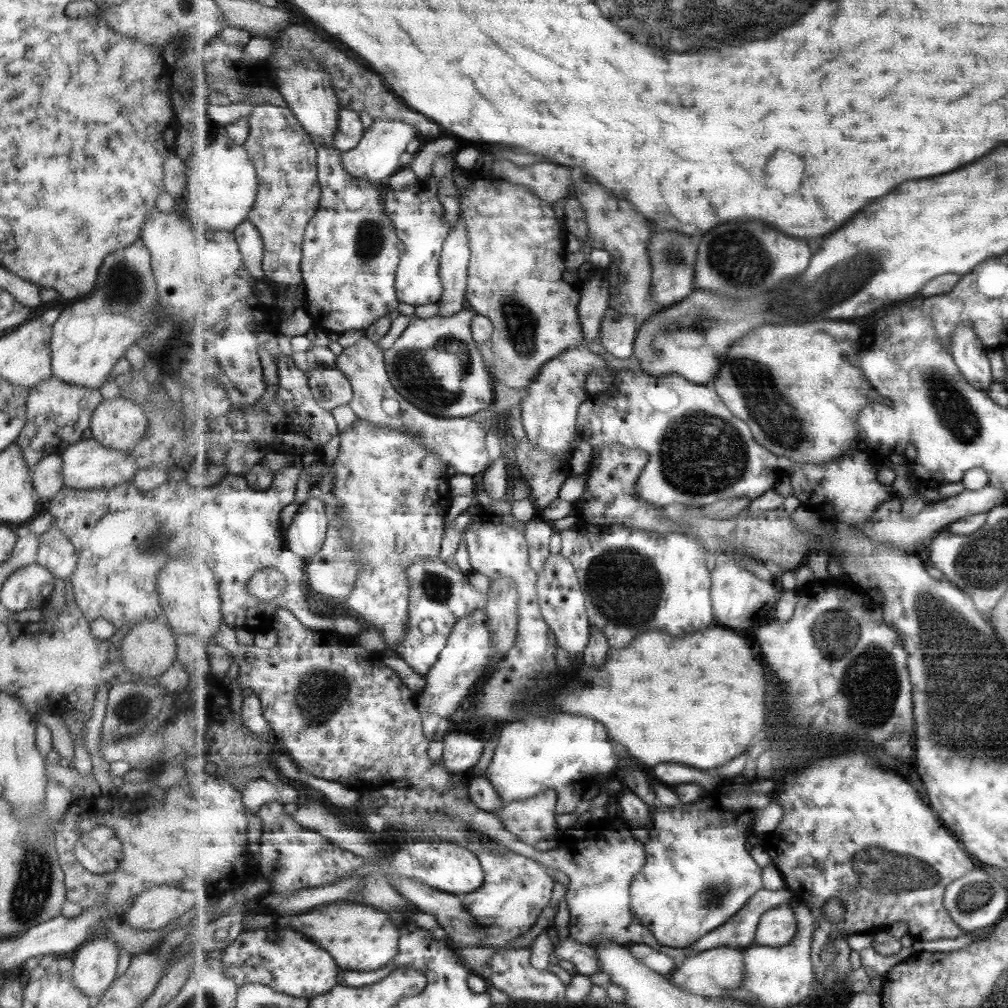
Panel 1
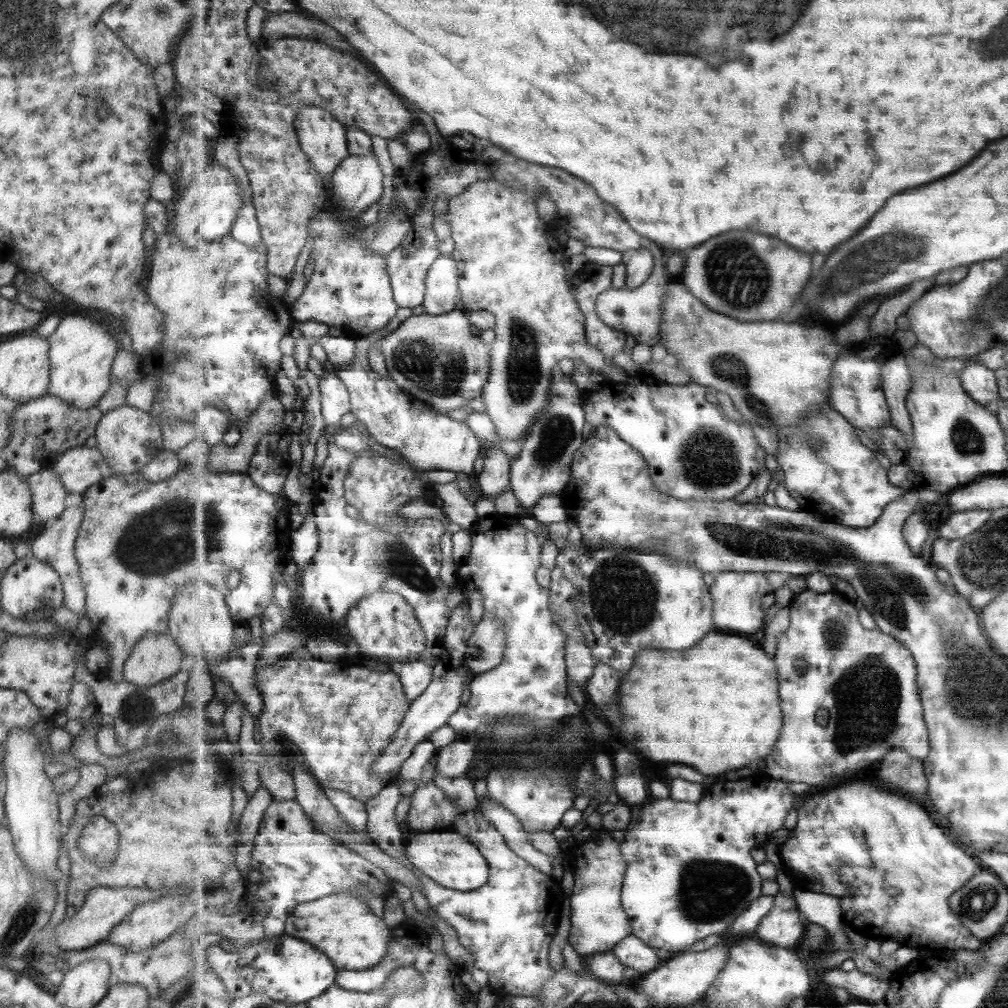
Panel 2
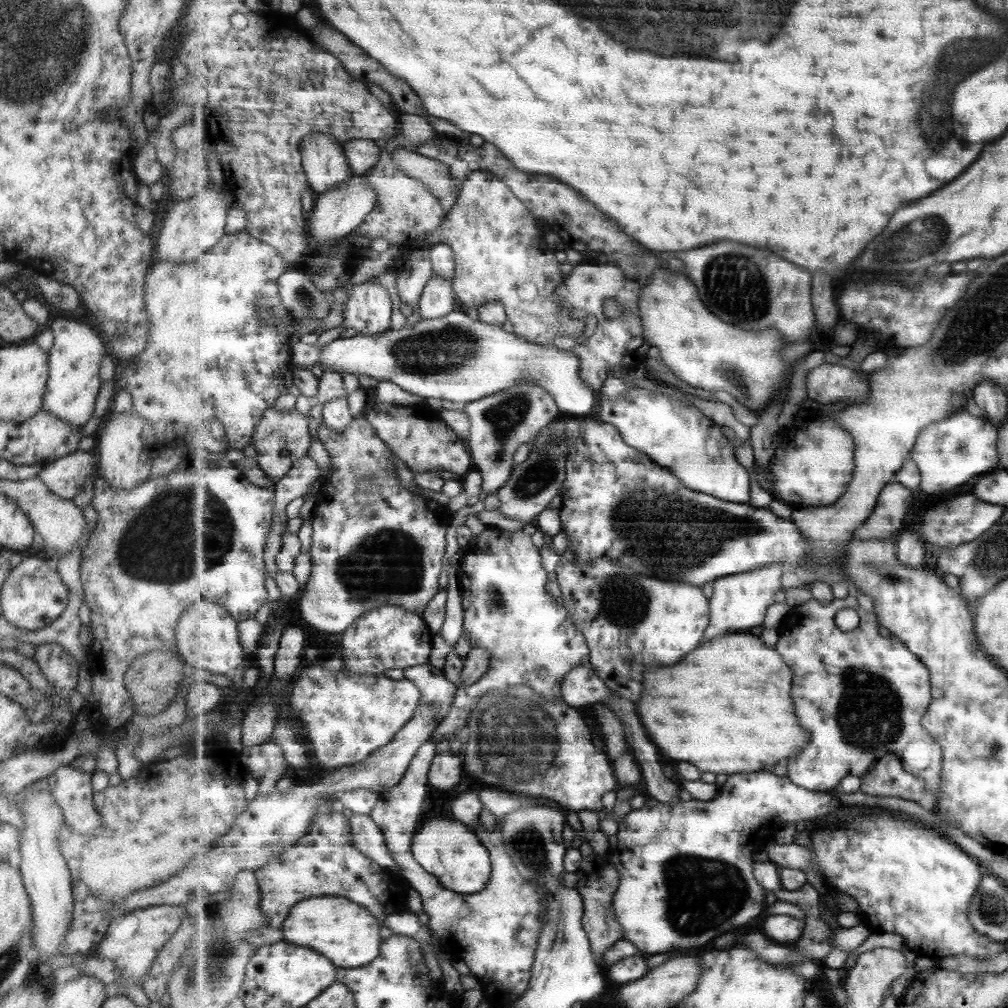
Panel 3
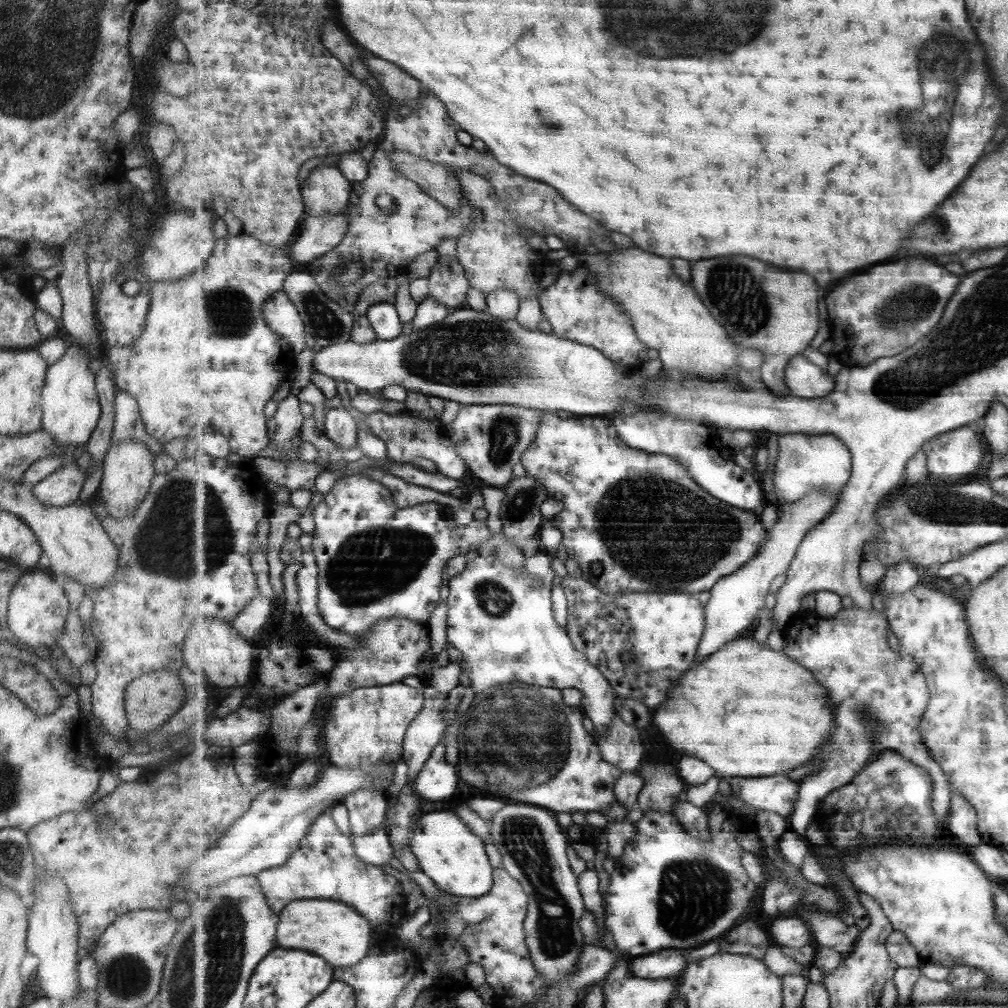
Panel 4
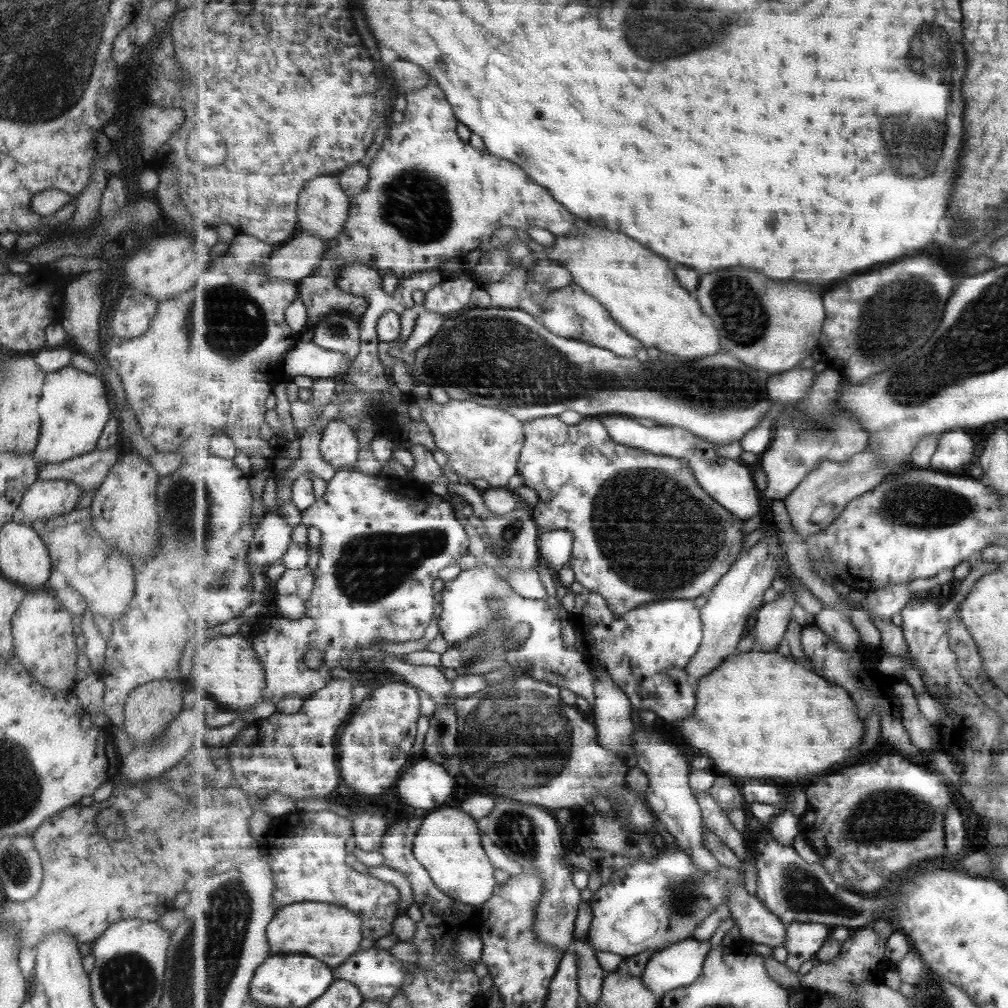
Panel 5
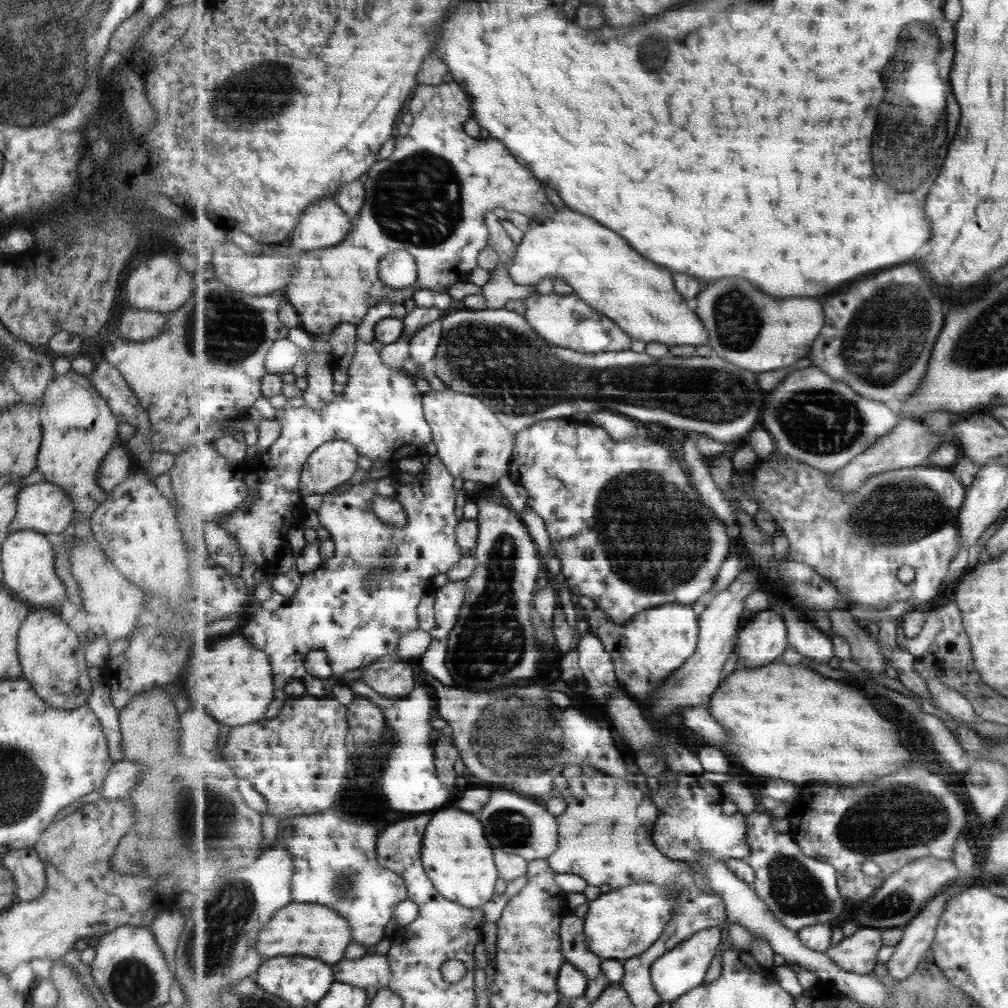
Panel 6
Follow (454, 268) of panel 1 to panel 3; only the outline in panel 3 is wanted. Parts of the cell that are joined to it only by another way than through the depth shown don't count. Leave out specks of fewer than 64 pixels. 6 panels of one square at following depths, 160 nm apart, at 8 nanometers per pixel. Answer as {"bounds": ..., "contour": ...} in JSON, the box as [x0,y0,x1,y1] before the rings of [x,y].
{"bounds":[417,276,455,319],"contour":[[[433,276],[427,283],[417,310],[423,319],[438,319],[455,310],[454,282]]]}

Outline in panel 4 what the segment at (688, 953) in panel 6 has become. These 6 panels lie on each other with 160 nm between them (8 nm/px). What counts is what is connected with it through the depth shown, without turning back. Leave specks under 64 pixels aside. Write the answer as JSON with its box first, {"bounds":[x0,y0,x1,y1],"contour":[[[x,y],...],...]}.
{"bounds":[630,950,689,980],"contour":[[[663,950],[647,956],[630,958],[630,970],[639,978],[661,980],[682,976],[689,963],[681,950]]]}

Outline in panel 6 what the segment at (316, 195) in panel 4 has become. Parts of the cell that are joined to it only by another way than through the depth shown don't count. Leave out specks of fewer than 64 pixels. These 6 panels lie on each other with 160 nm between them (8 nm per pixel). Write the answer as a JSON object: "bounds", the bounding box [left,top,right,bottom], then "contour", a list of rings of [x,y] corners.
{"bounds":[288,196,352,251],"contour":[[[334,196],[310,204],[288,243],[295,250],[312,251],[341,244],[351,232],[352,220]]]}

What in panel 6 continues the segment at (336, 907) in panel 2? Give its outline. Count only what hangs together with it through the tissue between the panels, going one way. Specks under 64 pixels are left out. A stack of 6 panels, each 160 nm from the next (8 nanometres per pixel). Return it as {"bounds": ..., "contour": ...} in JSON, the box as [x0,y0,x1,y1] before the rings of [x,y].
{"bounds":[259,902,354,966],"contour":[[[292,902],[275,914],[275,918],[259,934],[259,952],[263,958],[305,955],[331,966],[345,960],[347,946],[354,942],[349,921],[331,907]]]}

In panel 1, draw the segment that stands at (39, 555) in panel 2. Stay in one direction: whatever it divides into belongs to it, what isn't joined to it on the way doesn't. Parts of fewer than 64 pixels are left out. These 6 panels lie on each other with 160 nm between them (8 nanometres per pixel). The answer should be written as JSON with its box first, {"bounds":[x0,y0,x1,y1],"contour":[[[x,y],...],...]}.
{"bounds":[36,524,77,582],"contour":[[[53,524],[47,532],[39,536],[36,563],[44,566],[55,578],[69,582],[70,572],[75,568],[77,555],[75,549],[61,531]]]}

